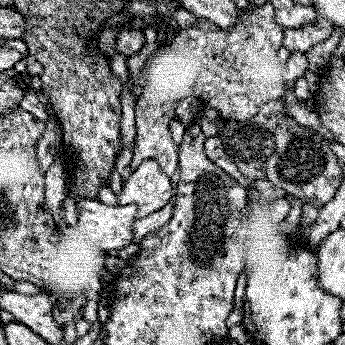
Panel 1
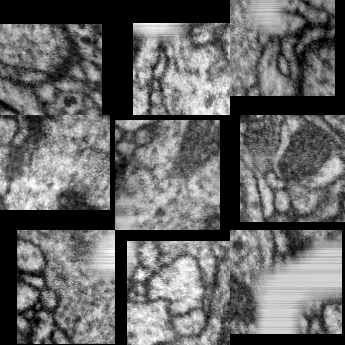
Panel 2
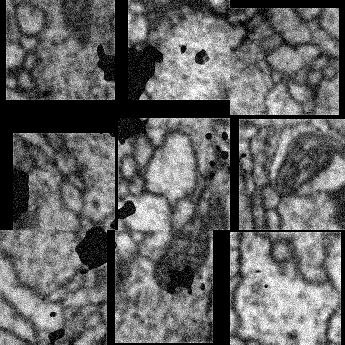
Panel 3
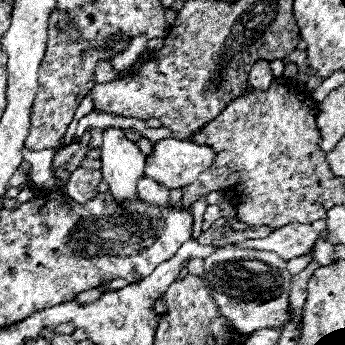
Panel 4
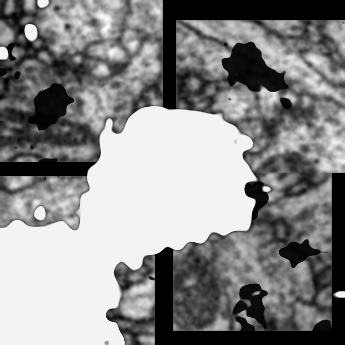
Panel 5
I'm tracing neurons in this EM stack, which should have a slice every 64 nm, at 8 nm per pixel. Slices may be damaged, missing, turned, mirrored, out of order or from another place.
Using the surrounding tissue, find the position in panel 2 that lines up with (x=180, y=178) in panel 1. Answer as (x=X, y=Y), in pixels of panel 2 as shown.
(x=211, y=293)

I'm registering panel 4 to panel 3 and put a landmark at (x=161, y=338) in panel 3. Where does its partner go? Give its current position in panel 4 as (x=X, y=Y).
(x=20, y=266)

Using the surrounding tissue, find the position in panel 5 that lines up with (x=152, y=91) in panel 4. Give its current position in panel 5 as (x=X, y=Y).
(x=111, y=97)

